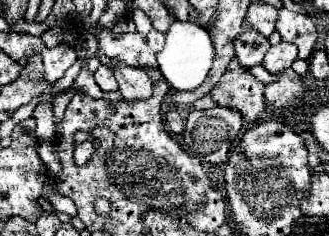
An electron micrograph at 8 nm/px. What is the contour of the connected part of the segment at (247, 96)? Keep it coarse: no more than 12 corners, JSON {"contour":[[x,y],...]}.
{"contour":[[236,59],[210,91],[250,123],[264,115],[264,83]]}

